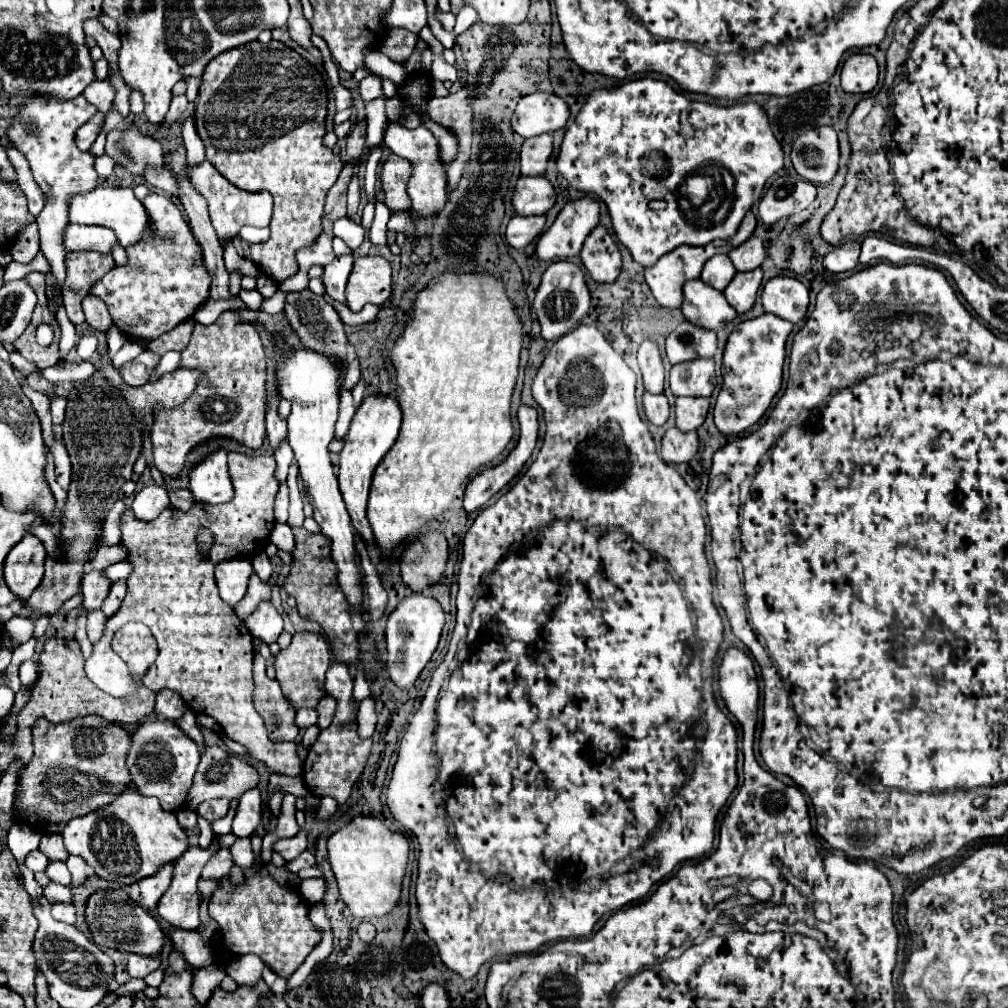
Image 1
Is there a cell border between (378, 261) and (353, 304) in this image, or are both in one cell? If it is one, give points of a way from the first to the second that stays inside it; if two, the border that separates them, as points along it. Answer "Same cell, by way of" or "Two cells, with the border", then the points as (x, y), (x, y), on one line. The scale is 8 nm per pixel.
Same cell, by way of (376, 287)

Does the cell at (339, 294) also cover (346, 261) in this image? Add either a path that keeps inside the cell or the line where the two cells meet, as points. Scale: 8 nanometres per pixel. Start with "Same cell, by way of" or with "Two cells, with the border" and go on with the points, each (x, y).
Same cell, by way of (340, 278)

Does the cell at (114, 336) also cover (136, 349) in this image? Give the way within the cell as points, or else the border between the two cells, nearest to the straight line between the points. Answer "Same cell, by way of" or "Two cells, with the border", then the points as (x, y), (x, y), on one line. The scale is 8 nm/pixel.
Two cells, with the border (112, 359), (121, 350), (121, 347), (124, 346), (124, 344), (130, 340)

